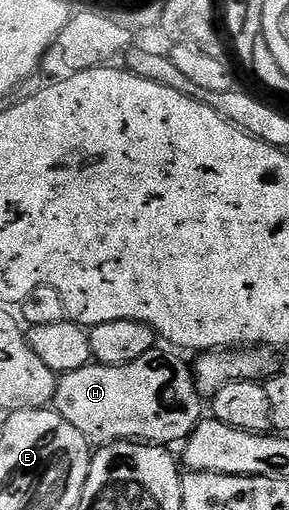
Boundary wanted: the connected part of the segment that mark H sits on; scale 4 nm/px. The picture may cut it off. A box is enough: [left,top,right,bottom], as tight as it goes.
[54,350,205,446]

